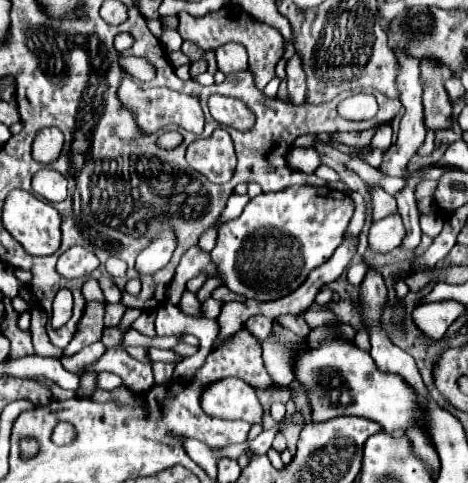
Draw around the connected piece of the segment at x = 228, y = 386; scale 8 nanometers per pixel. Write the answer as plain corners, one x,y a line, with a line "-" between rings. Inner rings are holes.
220,379
204,387
200,407
206,415
218,419
242,419
251,425
262,425
262,405
254,389
242,379

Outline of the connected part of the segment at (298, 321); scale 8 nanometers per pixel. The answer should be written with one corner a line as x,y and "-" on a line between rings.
288,314
278,317
277,319
275,319
275,321
284,328
291,330
292,332
301,337
306,338
311,331
311,328
305,322
302,315
294,316

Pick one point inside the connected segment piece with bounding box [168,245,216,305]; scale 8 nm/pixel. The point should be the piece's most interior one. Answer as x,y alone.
195,261

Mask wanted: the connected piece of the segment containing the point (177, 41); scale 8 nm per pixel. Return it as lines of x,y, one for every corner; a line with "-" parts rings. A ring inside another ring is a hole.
164,29
160,43
162,43
164,51
168,51
168,55
170,55
182,47
182,37
174,29

